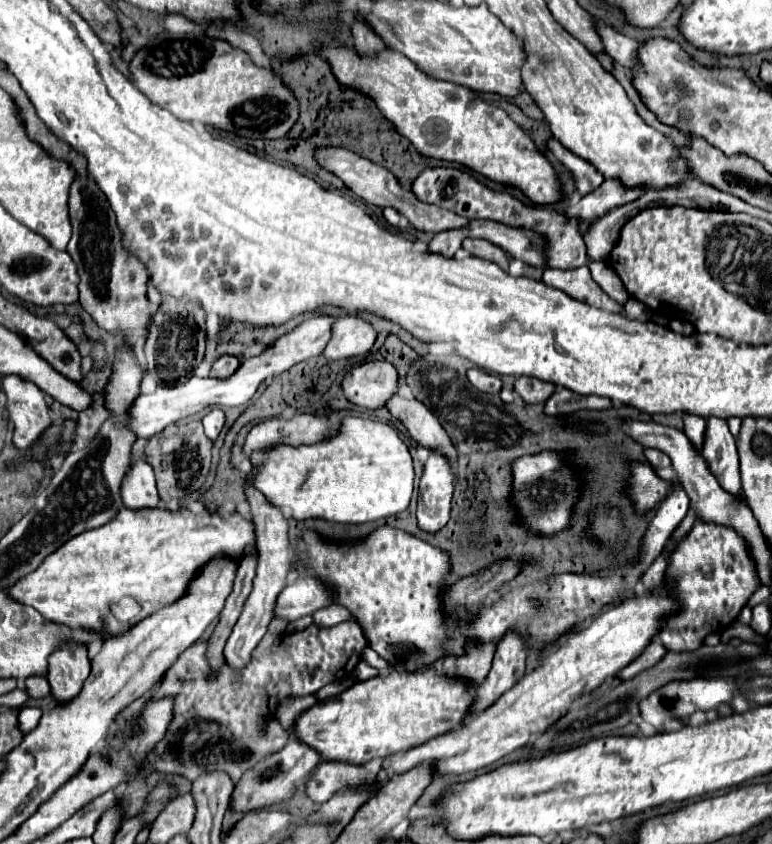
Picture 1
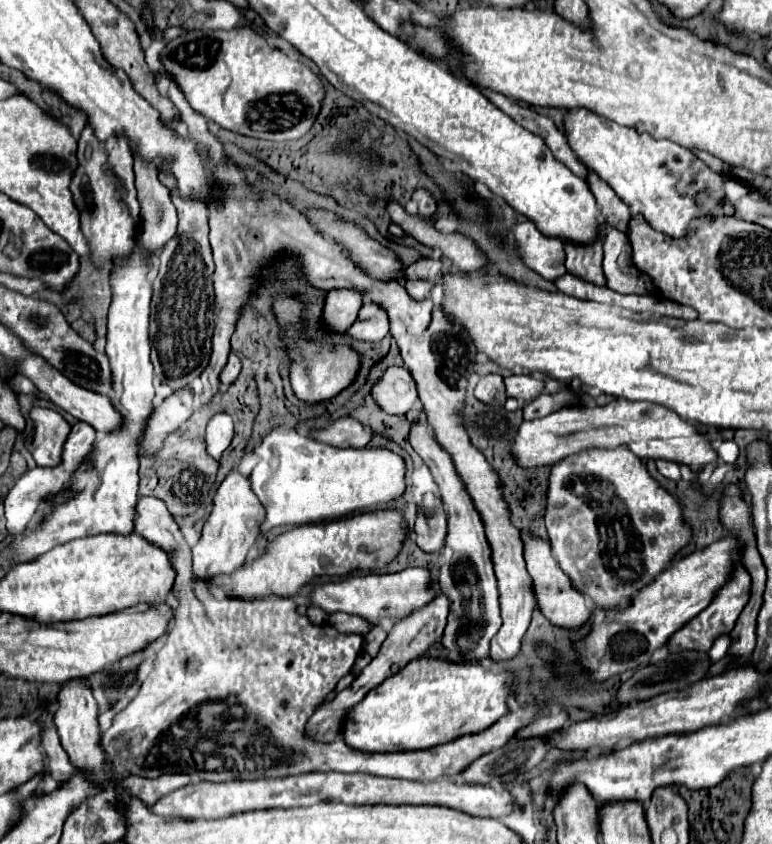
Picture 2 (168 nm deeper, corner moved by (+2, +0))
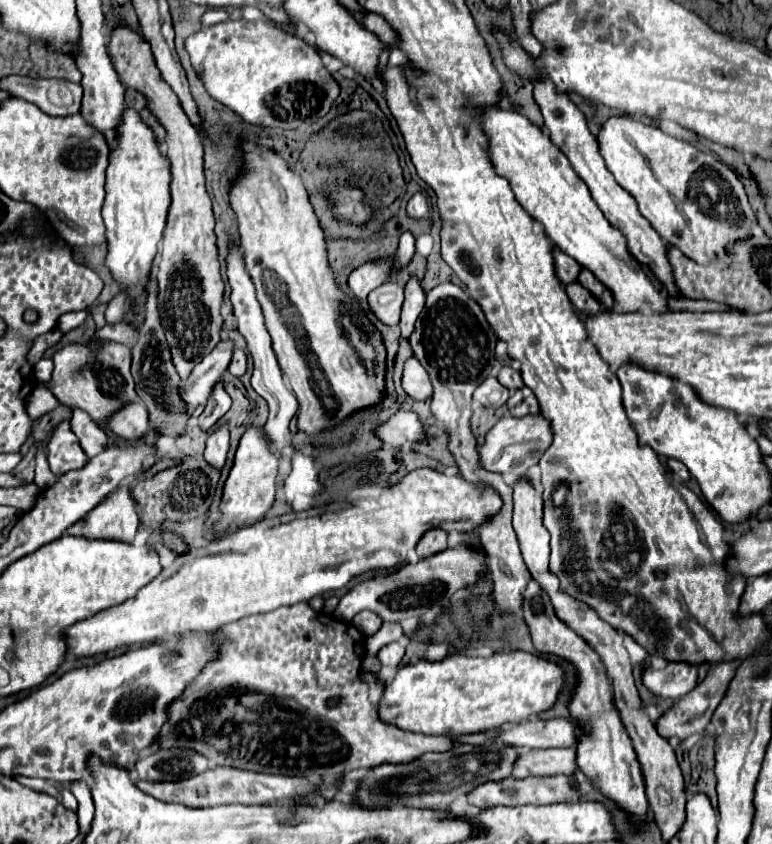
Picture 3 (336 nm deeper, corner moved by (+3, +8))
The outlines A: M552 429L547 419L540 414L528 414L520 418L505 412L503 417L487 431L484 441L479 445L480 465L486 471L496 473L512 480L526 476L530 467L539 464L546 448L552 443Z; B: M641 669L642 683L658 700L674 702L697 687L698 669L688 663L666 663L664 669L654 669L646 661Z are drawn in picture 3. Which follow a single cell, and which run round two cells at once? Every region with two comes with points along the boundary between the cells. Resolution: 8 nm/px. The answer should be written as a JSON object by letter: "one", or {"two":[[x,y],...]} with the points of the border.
{"A":"one","B":"one"}

